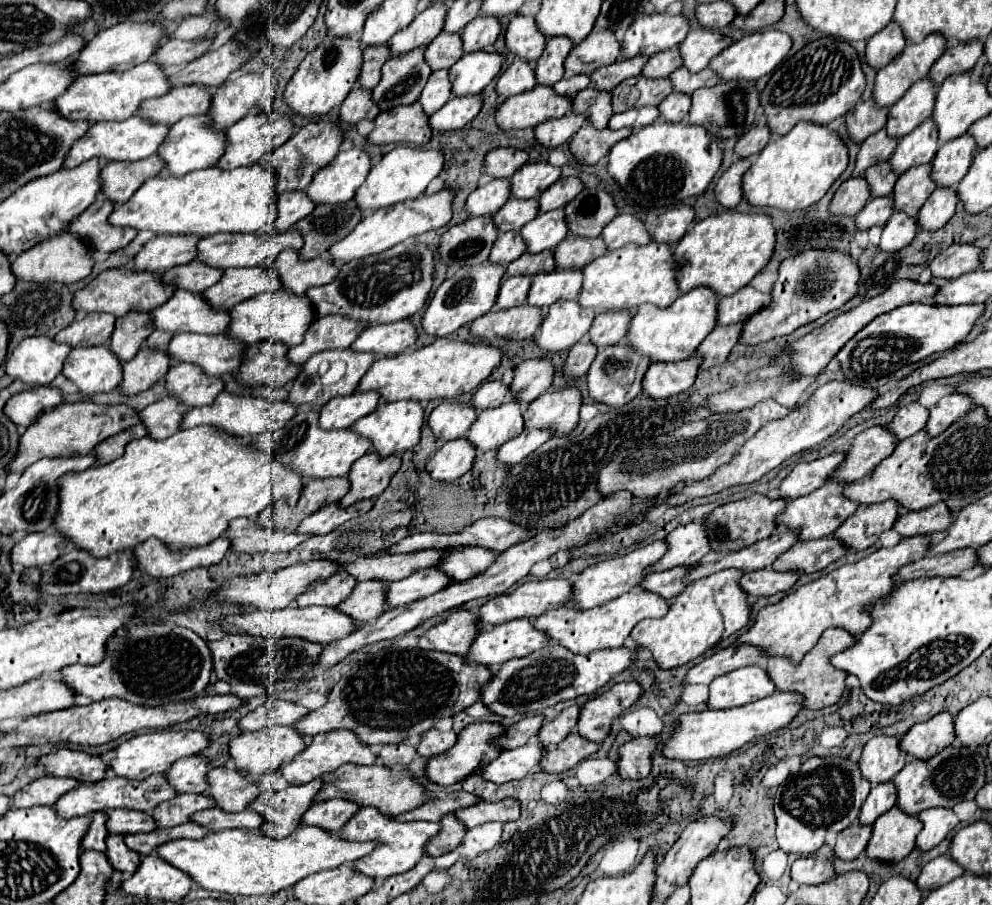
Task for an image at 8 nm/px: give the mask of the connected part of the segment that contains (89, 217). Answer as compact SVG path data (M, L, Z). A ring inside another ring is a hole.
M102 195L76 219L70 221L68 231L86 239L94 251L112 253L126 247L134 237L134 229L120 229L108 223L108 215L112 213L114 203L104 199Z

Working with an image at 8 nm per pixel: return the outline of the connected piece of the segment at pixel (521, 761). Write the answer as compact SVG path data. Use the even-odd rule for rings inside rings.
M534 737L522 747L502 751L498 759L494 759L484 767L482 775L488 781L494 781L498 785L506 781L522 779L540 767L540 757L544 757L544 753L546 753L546 747L540 745L538 739Z

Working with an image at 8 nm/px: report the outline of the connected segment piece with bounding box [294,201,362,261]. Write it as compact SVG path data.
M354 201L340 205L316 205L308 217L294 225L294 229L304 239L300 259L308 261L324 255L328 247L344 239L360 223L360 219L362 213Z

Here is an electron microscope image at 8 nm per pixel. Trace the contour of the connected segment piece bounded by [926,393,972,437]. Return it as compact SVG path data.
M950 393L942 397L932 409L930 409L930 419L926 423L928 433L934 437L936 433L942 433L952 425L956 419L964 417L972 409L972 399L964 393Z

